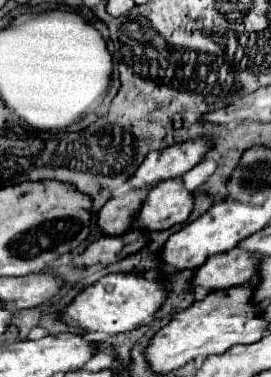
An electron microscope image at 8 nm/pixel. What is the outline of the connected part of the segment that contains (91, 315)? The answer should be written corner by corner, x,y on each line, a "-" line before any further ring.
118,273
98,279
94,285
78,293
68,311
64,313
64,323
84,329
84,331
102,331
102,333
124,333
140,325
148,325
154,319
154,313
166,299
166,287
158,281
146,279
142,273

